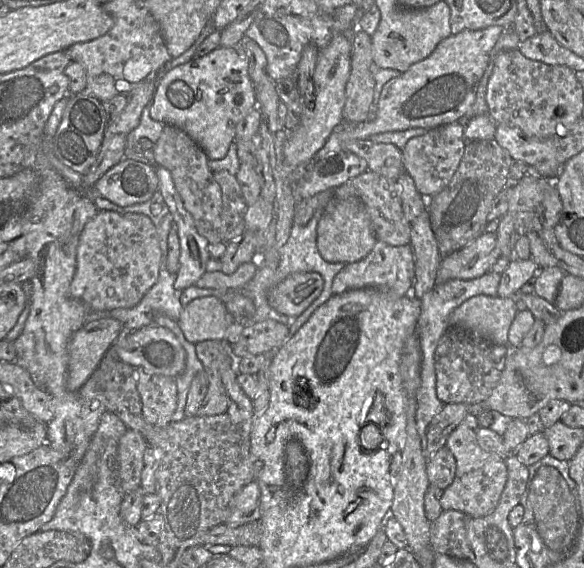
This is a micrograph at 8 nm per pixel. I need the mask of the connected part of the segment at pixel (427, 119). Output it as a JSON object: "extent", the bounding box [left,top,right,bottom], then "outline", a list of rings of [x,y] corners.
{"extent":[314,26,503,161],"outline":[[[501,26],[468,29],[440,41],[429,56],[383,86],[374,119],[359,123],[343,120],[315,154],[314,161],[342,152],[343,144],[350,140],[364,140],[379,133],[411,128],[432,129],[457,122],[473,106],[479,83],[490,62],[490,53],[503,31]]]}

